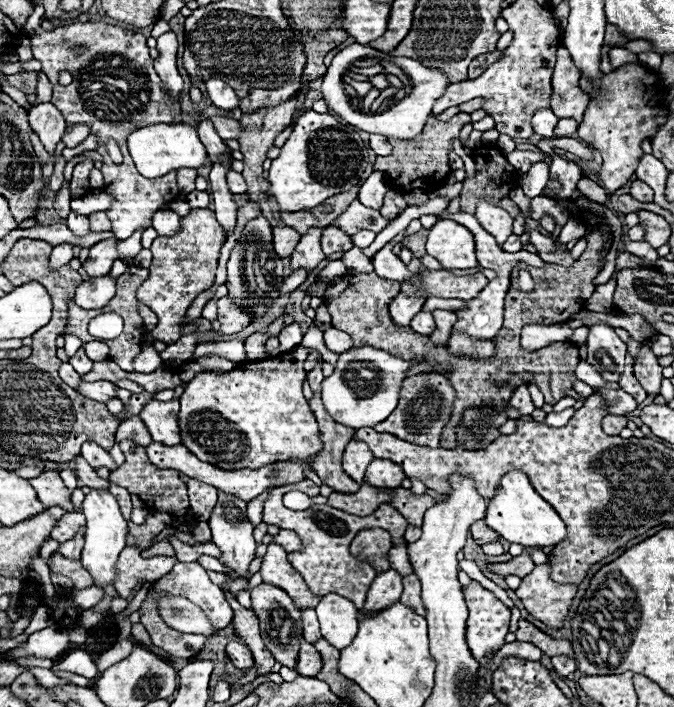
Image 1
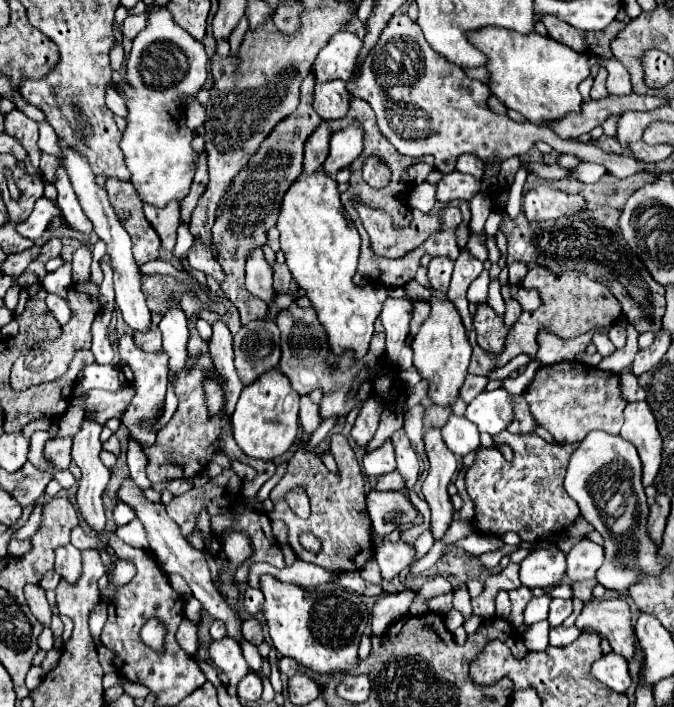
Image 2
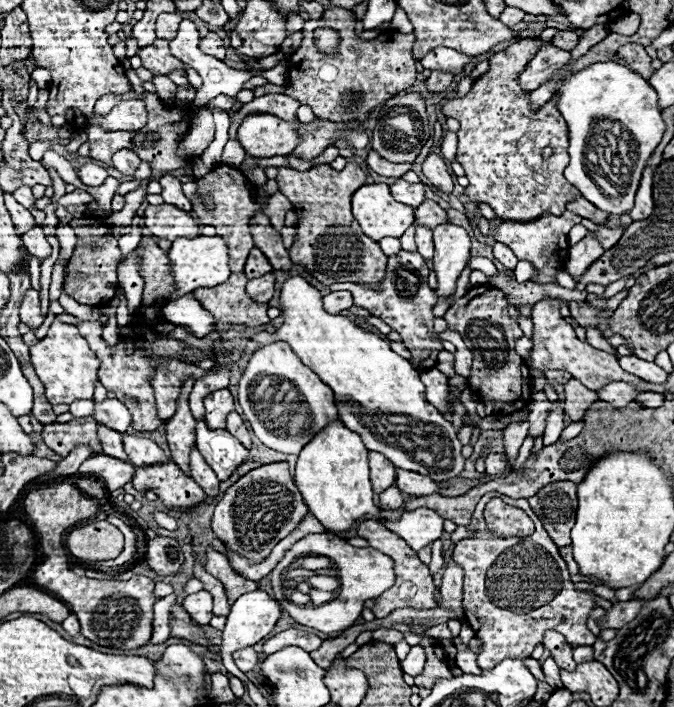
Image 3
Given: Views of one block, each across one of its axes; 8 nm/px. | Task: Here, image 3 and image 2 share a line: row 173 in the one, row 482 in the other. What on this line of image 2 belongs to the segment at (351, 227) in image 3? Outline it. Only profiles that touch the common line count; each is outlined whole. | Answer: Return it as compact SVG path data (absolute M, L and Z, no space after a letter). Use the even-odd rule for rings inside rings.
M342 434L332 436L332 456L338 464L340 476L334 476L314 452L304 452L304 446L300 446L300 450L290 458L288 472L270 492L270 500L274 502L274 510L270 512L270 518L276 518L276 520L282 520L288 524L288 528L290 528L288 542L300 560L312 562L330 572L360 570L364 566L364 562L374 554L372 542L370 542L370 518L360 514L360 510L366 508L364 476L354 458L354 450L350 448L348 440ZM294 486L304 486L310 496L312 512L310 512L308 520L298 518L290 510L290 506L284 502L284 494ZM304 532L314 534L322 542L322 548L318 552L310 552L300 544L300 534L304 534Z

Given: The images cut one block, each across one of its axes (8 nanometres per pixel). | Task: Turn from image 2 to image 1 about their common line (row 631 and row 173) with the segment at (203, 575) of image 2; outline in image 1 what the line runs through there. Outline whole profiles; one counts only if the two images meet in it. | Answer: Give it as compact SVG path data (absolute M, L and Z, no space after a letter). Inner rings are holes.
M228 172L226 174L226 182L228 182L228 188L232 194L246 194L246 182L242 178L240 172Z

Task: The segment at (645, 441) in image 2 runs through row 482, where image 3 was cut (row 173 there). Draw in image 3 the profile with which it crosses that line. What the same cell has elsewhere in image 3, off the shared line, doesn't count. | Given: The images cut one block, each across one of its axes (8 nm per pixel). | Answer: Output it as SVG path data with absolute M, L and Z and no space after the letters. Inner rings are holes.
M650 168L644 170L642 180L640 180L640 188L636 192L636 204L630 210L632 220L646 220L648 216L652 216L652 172Z

